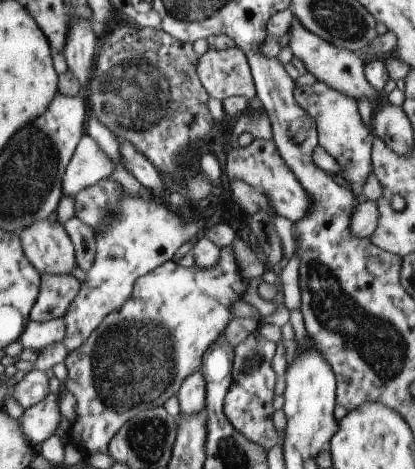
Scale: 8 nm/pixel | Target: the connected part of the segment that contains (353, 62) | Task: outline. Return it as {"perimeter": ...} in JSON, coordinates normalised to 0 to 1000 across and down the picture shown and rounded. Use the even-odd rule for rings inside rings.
{"perimeter":[[[711,41],[699,60],[699,104],[706,117],[720,122],[735,136],[740,154],[754,158],[766,175],[781,175],[793,186],[831,203],[865,213],[875,203],[906,226],[913,215],[930,213],[923,196],[908,196],[884,173],[877,160],[880,134],[867,122],[843,107],[819,104],[798,92],[781,87],[773,79],[737,66]]]}

